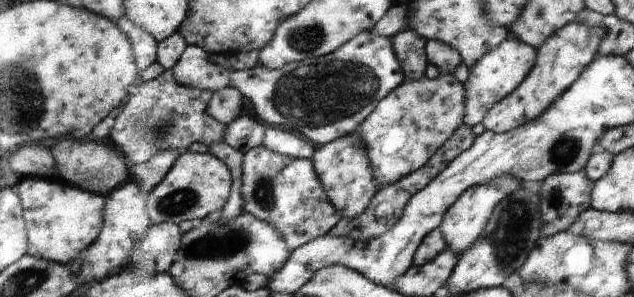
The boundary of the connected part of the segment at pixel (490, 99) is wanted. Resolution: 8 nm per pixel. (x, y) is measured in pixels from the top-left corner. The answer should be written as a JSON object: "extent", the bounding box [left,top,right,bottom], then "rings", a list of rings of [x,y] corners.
{"extent":[464,38,536,128],"rings":[[[516,38],[505,41],[491,52],[485,53],[475,64],[469,65],[469,76],[464,84],[467,91],[467,116],[464,118],[464,125],[473,128],[482,123],[498,103],[511,95],[515,87],[529,77],[534,68],[533,63],[536,63],[535,48]]]}

